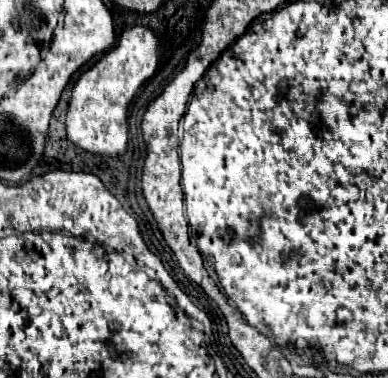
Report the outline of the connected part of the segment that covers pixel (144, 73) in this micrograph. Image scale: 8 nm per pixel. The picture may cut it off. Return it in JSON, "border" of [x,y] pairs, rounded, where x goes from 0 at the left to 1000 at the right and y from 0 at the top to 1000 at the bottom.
{"border":[[[340,69],[304,95],[294,127],[268,138],[263,153],[201,206],[170,312],[175,365],[201,392],[263,413],[304,413],[325,402],[330,275],[356,233],[402,196],[407,143],[418,143],[407,95],[376,69]]]}

